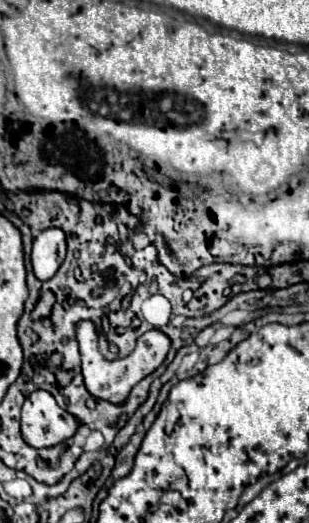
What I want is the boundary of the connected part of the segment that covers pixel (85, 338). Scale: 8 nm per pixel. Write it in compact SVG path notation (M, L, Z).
M89 321L77 323L77 341L79 341L79 351L81 351L81 361L83 361L81 369L83 369L83 379L85 379L87 391L97 399L105 399L105 401L111 401L111 403L117 403L117 405L127 399L133 385L137 385L143 377L153 373L165 361L165 357L169 353L169 345L171 345L171 341L165 333L153 329L153 331L143 333L137 339L137 347L129 357L119 359L119 361L107 361L99 353L97 331L95 331L95 325L89 323Z

